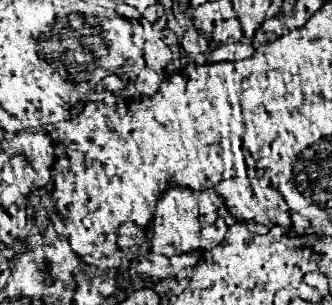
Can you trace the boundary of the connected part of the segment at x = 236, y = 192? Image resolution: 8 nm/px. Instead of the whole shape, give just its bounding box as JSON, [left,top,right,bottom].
[213,177,289,227]

